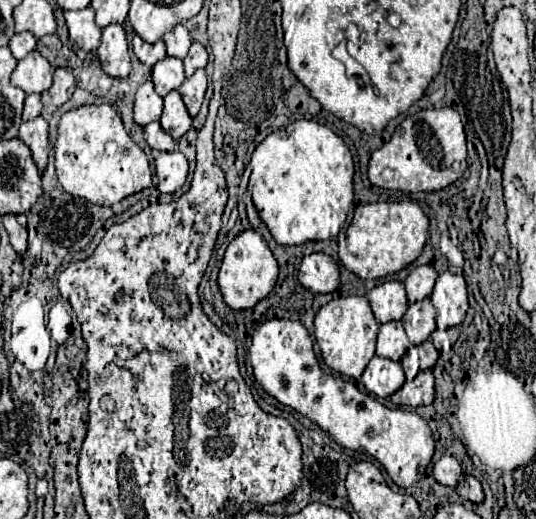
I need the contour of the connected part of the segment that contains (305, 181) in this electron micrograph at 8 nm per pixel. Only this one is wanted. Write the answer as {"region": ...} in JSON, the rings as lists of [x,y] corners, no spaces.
{"region":[[[299,119],[267,135],[251,157],[251,195],[279,245],[337,237],[353,203],[353,157],[329,127]]]}

